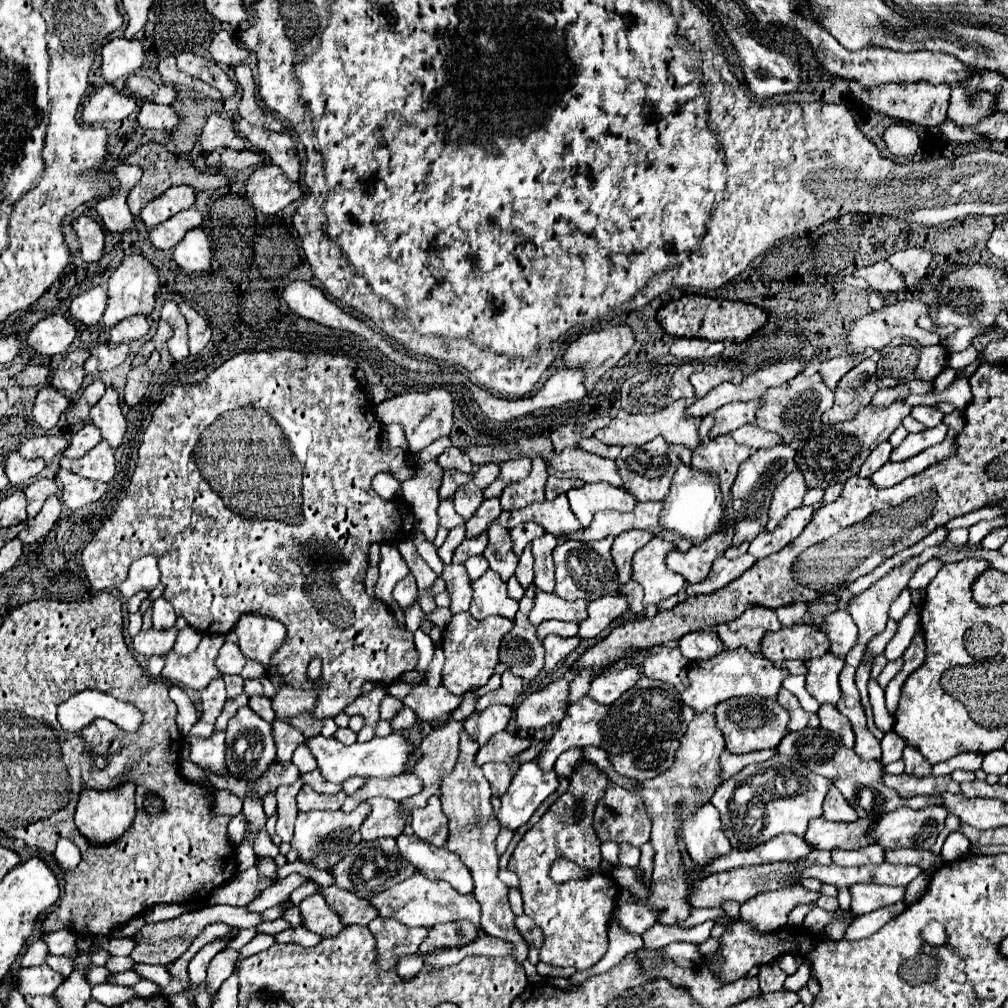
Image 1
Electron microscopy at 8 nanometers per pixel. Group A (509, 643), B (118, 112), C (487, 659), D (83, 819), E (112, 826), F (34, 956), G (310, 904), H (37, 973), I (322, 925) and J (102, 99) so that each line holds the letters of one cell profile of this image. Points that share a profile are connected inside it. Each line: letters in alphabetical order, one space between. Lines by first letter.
A
B J
C
D E
F
G I
H

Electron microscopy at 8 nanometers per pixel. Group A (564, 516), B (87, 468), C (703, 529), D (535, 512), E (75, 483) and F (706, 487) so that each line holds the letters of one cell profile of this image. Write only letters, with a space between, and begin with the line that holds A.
A D
B
C F
E

